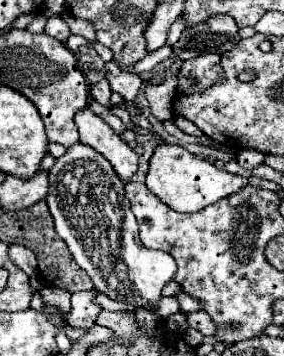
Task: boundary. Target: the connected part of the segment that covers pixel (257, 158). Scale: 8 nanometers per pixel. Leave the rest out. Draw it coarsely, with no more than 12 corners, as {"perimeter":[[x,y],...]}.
{"perimeter":[[239,150],[237,164],[253,170],[263,164],[257,150]]}

